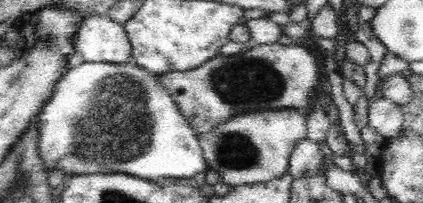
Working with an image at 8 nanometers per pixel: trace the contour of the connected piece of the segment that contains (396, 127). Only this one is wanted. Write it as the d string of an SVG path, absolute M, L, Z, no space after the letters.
M374 97L368 101L369 126L387 139L394 139L402 133L404 115L401 107L386 97Z

